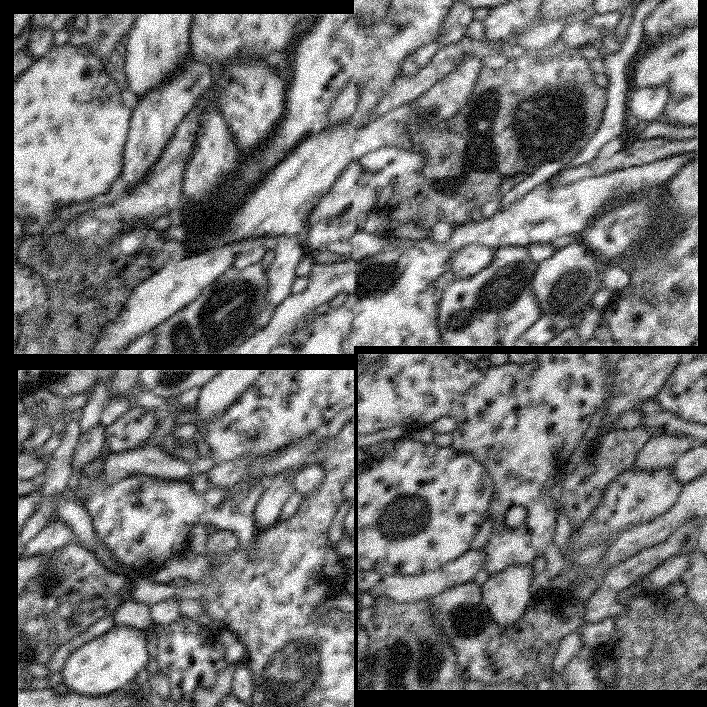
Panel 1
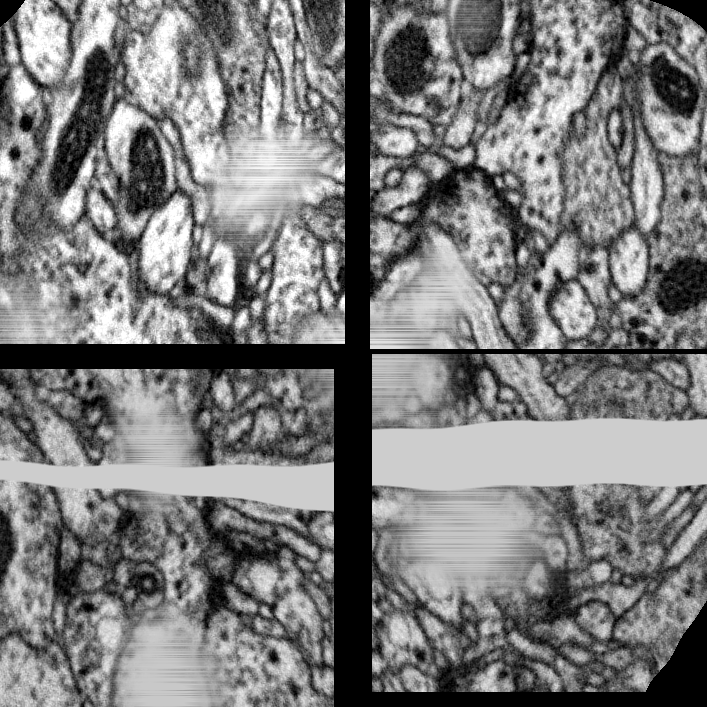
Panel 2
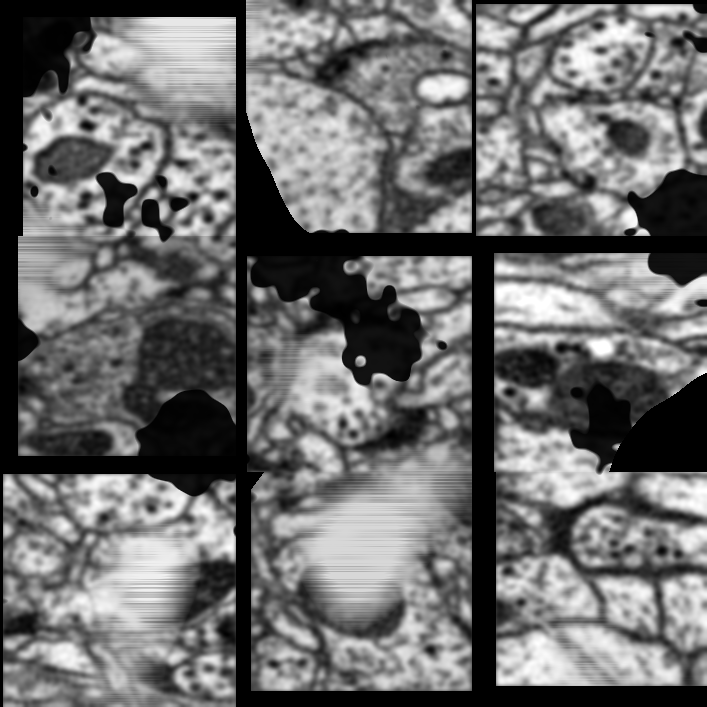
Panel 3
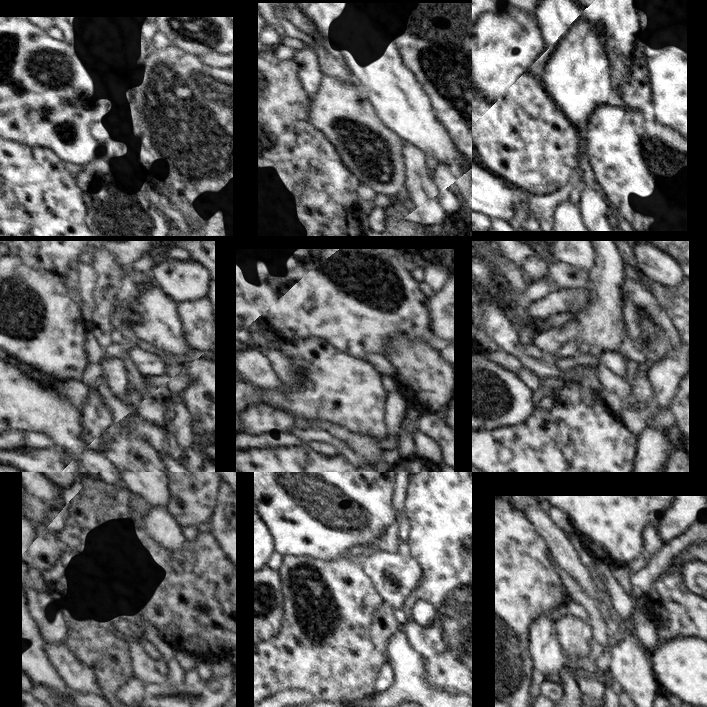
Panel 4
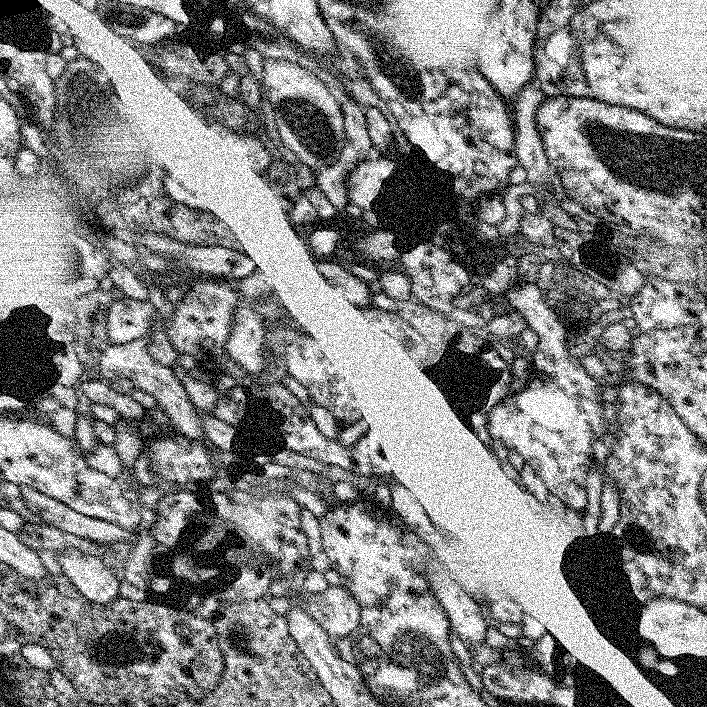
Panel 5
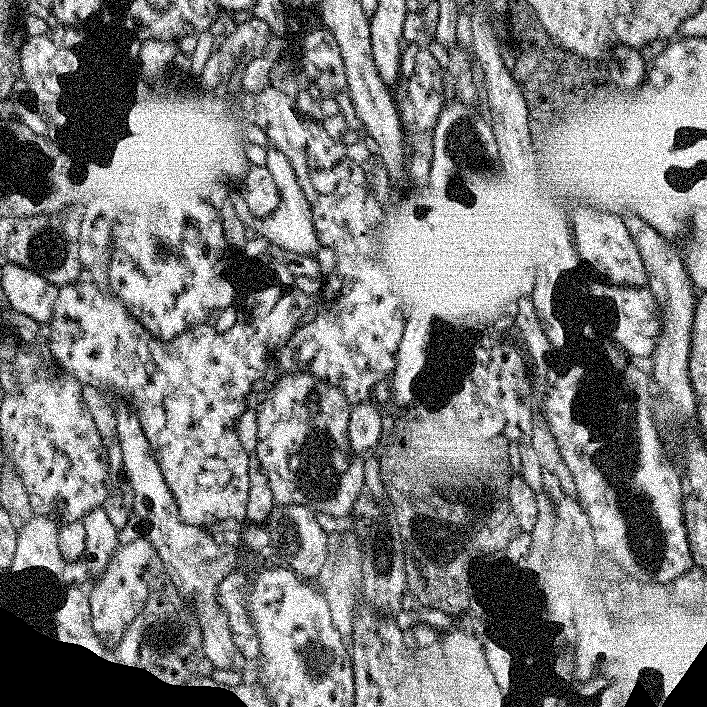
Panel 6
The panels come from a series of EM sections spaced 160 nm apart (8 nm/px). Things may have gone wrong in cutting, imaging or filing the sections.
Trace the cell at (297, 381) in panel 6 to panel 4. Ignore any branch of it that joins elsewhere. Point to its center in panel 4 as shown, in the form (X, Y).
(199, 317)

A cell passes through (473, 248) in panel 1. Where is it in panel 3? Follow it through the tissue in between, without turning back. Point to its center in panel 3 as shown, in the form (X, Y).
(72, 271)

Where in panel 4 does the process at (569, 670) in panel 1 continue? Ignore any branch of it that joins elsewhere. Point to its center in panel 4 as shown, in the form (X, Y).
(78, 677)

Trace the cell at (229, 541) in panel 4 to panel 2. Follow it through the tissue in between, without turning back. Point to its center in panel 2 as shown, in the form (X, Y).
(574, 313)

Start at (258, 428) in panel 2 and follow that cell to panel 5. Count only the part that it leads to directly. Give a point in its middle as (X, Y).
(428, 322)

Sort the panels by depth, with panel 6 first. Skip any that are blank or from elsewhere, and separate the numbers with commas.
6, 1, 3, 4, 5, 2

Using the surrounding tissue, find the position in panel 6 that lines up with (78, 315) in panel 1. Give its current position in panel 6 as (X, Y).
(545, 102)

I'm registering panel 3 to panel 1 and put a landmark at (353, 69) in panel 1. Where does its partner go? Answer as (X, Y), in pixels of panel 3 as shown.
(541, 350)

